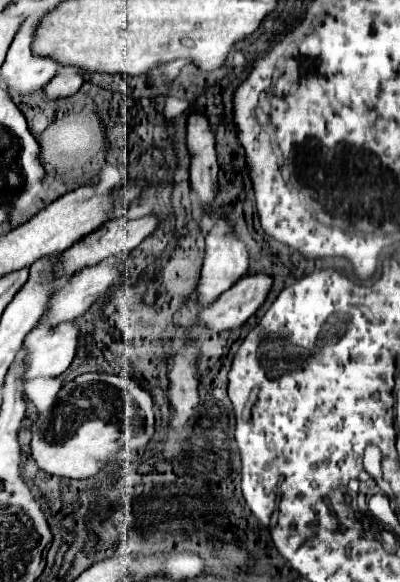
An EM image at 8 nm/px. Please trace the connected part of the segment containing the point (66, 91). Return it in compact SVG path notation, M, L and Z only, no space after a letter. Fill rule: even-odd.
M65 65L63 71L57 77L53 77L53 81L49 81L49 85L43 91L47 97L59 99L59 97L69 97L77 93L81 85L83 85L83 69Z

